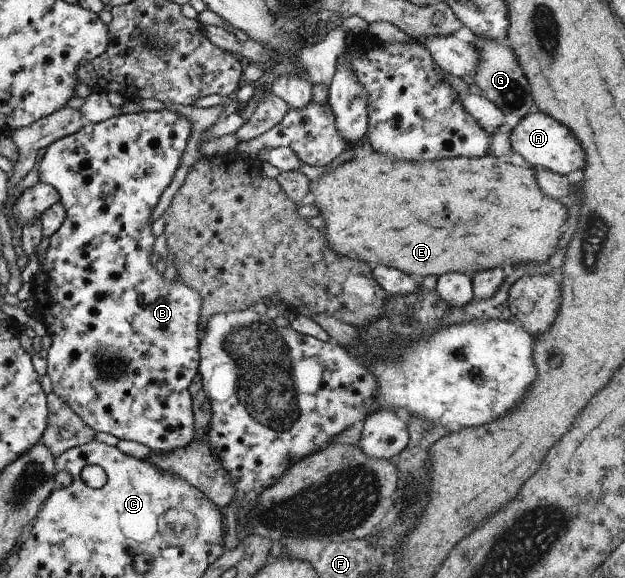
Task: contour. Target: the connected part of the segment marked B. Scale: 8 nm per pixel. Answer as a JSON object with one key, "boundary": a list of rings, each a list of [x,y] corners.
{"boundary":[[[168,109],[158,111],[142,111],[132,114],[121,114],[106,120],[83,125],[78,132],[59,138],[46,147],[46,151],[38,162],[38,178],[58,192],[66,216],[62,224],[49,236],[49,244],[44,252],[37,273],[29,280],[32,284],[31,298],[33,308],[40,319],[40,331],[48,337],[45,375],[51,382],[51,392],[62,398],[78,418],[90,426],[94,432],[106,432],[120,440],[134,440],[144,444],[150,451],[172,452],[190,444],[193,438],[193,414],[188,385],[198,370],[198,312],[200,312],[200,296],[196,290],[184,286],[180,280],[166,282],[164,276],[152,266],[150,254],[154,244],[154,234],[150,229],[150,216],[160,198],[160,194],[172,180],[172,175],[184,152],[186,139],[190,137],[192,125],[185,117]]]}

